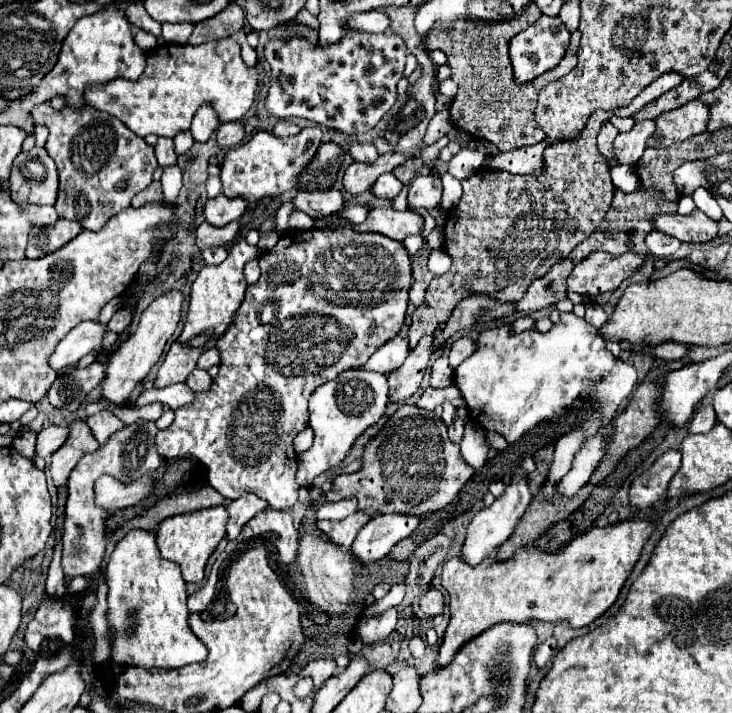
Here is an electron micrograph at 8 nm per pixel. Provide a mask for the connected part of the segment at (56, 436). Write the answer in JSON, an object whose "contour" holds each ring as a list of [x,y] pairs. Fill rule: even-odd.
{"contour":[[[48,426],[38,434],[36,442],[36,456],[48,458],[52,456],[68,438],[68,430],[64,426]]]}

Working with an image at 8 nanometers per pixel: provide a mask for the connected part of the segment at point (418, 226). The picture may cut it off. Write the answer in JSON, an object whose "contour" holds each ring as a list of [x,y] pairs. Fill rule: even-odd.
{"contour":[[[374,208],[368,212],[366,222],[358,224],[360,232],[380,232],[394,240],[404,240],[408,234],[420,234],[424,228],[424,218],[412,210],[394,210],[394,208]]]}

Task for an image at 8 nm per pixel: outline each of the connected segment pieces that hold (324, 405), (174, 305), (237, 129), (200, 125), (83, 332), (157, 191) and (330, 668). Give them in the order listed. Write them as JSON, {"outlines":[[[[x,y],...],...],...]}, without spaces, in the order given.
{"outlines":[[[[346,370],[340,372],[334,382],[318,386],[310,396],[310,426],[314,430],[314,444],[310,450],[298,456],[298,474],[296,480],[300,486],[310,486],[312,480],[324,470],[338,466],[352,442],[378,418],[384,414],[388,404],[388,378],[378,372],[366,370]]],[[[168,290],[166,294],[158,296],[144,312],[138,324],[138,330],[126,338],[120,348],[110,356],[108,368],[106,368],[106,378],[102,384],[102,396],[114,404],[122,404],[128,400],[130,392],[134,386],[150,372],[150,368],[160,360],[164,346],[168,338],[174,334],[178,328],[180,316],[182,316],[182,304],[184,304],[184,294],[180,290]]],[[[232,122],[232,124],[222,124],[216,130],[216,142],[220,148],[232,148],[236,144],[240,144],[244,138],[244,126],[240,122]]],[[[202,104],[192,120],[190,132],[194,136],[196,142],[206,142],[210,138],[210,134],[220,126],[220,118],[218,112],[210,106],[210,104]]],[[[98,320],[80,322],[56,346],[56,350],[52,354],[52,368],[56,372],[60,372],[68,366],[76,366],[90,352],[102,350],[102,342],[104,342],[106,332],[108,332],[108,326]]],[[[152,182],[146,190],[142,190],[140,194],[136,194],[136,198],[132,200],[132,206],[134,208],[140,208],[144,204],[160,202],[160,200],[162,200],[162,186],[160,186],[160,182]]],[[[319,659],[309,662],[300,672],[303,677],[310,677],[314,682],[314,692],[316,692],[321,686],[332,678],[332,674],[336,672],[336,664],[333,659]]]]}

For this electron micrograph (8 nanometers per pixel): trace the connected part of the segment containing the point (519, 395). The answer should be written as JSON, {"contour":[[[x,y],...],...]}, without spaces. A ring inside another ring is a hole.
{"contour":[[[562,312],[560,322],[546,334],[538,330],[514,334],[512,324],[482,330],[474,354],[454,370],[454,384],[466,400],[468,416],[482,428],[500,432],[508,442],[516,442],[542,422],[558,422],[566,410],[580,406],[580,396],[596,400],[594,408],[604,412],[602,426],[610,428],[620,402],[632,394],[636,382],[636,368],[614,358],[604,348],[598,328],[574,312]]]}

